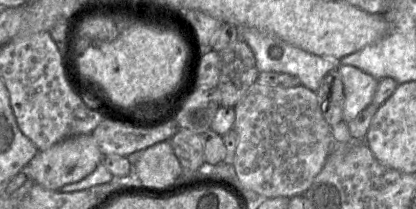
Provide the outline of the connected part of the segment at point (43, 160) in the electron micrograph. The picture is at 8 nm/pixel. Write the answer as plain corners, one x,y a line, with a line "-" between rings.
91,134
72,136
56,143
45,151
38,151
22,169
42,187
59,191
67,184
76,183
90,175
102,162
103,155

